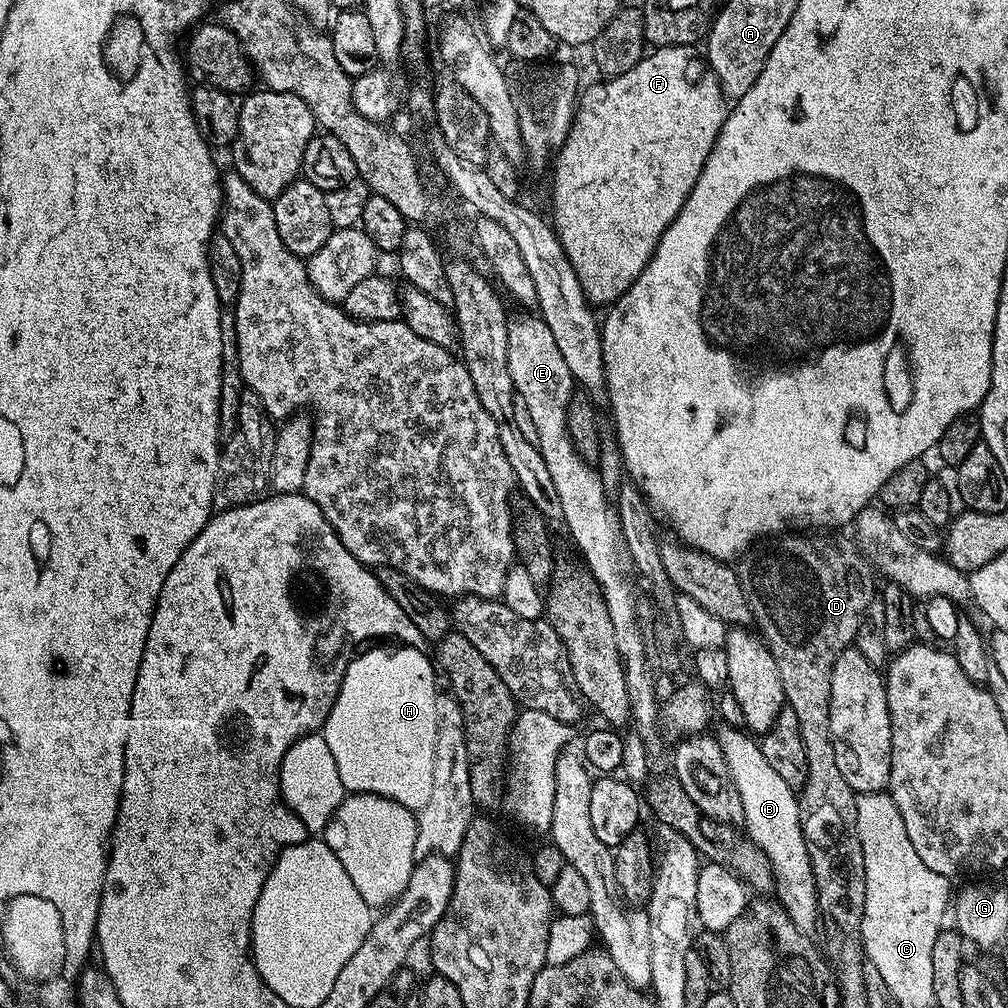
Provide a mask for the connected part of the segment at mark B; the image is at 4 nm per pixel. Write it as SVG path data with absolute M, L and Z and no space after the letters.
M720 726L720 729L715 729L714 735L726 758L726 766L730 766L730 778L734 778L738 798L742 798L743 831L748 831L745 832L747 839L753 840L770 862L775 891L780 891L780 907L788 913L794 926L801 932L815 933L820 919L820 907L816 897L814 870L810 866L808 843L800 825L800 801L797 793L786 786L786 781L770 767L759 743L747 731Z

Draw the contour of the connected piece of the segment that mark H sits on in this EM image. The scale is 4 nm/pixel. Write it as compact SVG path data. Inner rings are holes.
M372 646L364 650L369 652L361 651L353 655L346 674L340 679L340 689L330 714L322 725L322 735L338 766L342 786L348 794L380 795L400 803L417 820L418 831L424 828L424 824L428 824L428 820L424 820L428 812L432 812L432 824L436 824L436 812L440 812L440 816L452 816L452 820L444 820L444 824L456 824L456 816L464 816L464 812L468 812L470 795L470 774L460 703L455 696L445 691L442 684L440 689L436 681L437 669L429 657L428 661L420 653L419 647L376 647L380 646Z

